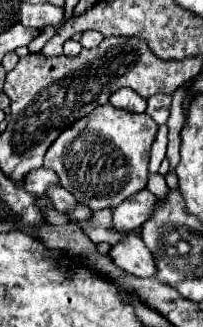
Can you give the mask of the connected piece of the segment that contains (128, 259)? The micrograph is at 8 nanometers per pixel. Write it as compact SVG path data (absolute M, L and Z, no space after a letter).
M128 233L122 241L112 245L108 255L110 259L114 259L116 267L122 267L122 271L130 275L136 275L136 277L154 277L156 275L152 253L146 249L140 235L136 233Z

